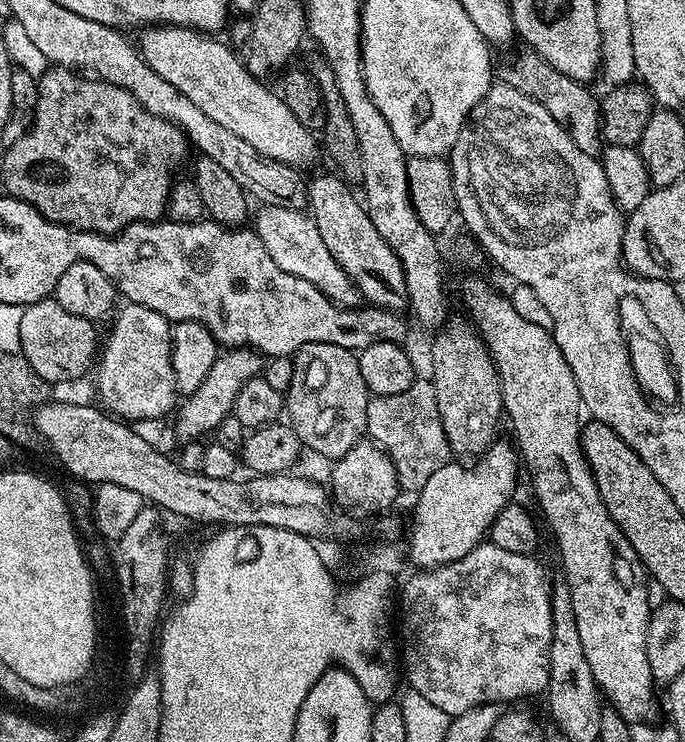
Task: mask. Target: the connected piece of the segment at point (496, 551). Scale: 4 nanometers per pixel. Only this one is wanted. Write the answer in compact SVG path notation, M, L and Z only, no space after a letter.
M485 542L470 550L466 558L444 564L441 568L425 571L420 576L412 576L404 584L404 593L400 596L400 616L404 621L400 628L404 631L402 644L402 672L408 675L411 691L430 698L438 710L446 710L449 718L461 716L466 710L477 708L480 704L499 705L500 700L520 700L523 696L536 696L548 687L550 670L548 669L548 651L552 641L552 590L553 581L548 581L548 572L532 556L523 556L520 552L511 552L508 548L499 548L496 544Z

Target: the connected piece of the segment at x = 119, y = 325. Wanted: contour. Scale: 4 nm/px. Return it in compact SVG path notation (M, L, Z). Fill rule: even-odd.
M125 303L123 307L112 324L108 345L102 348L104 357L96 376L99 403L125 422L156 420L168 411L171 413L178 404L172 365L172 324L162 314L141 304Z

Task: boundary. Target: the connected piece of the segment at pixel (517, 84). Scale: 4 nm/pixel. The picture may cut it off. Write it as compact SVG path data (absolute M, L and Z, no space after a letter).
M523 51L513 60L506 61L501 68L499 65L499 79L538 102L538 106L542 106L542 110L546 110L546 114L550 114L550 118L554 118L554 122L558 122L558 126L570 134L574 146L578 146L582 154L599 157L602 152L601 105L597 98L592 97L591 87L566 78L566 74L554 70L554 66L550 66L550 62L543 60L536 52Z

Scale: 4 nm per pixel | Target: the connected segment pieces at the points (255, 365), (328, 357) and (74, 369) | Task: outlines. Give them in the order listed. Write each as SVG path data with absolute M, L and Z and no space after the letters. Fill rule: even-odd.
M245 346L224 350L217 355L214 366L210 366L210 374L202 382L202 386L195 394L187 397L179 405L176 416L176 432L181 436L181 441L195 441L203 432L215 433L216 427L221 424L227 416L233 415L238 398L238 390L246 382L261 375L262 356L261 353ZM180 412L180 413L179 413Z
M310 342L292 356L294 378L286 393L286 420L298 434L301 445L320 456L329 456L335 462L355 444L365 439L368 431L368 402L370 393L362 382L362 370L358 370L358 355L351 348L334 346L330 342Z
M49 298L46 300L39 300L38 302L34 302L33 304L27 305L23 309L22 320L21 320L21 342L20 342L20 349L19 355L24 356L26 358L26 362L30 362L30 366L37 374L40 375L41 381L47 382L48 380L52 384L60 384L63 380L72 380L75 378L76 375L79 374L80 371L83 370L84 367L87 366L88 363L92 360L92 354L95 352L97 353L98 344L96 348L96 326L93 324L93 321L87 320L86 318L82 318L81 316L75 316L74 314L70 314L70 310L62 310L62 306L58 306L58 302L55 298Z

